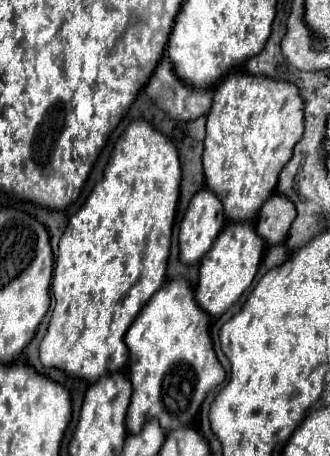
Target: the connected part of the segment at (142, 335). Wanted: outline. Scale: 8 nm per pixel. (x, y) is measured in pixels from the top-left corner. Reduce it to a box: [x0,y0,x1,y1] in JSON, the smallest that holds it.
[126,279,226,433]

